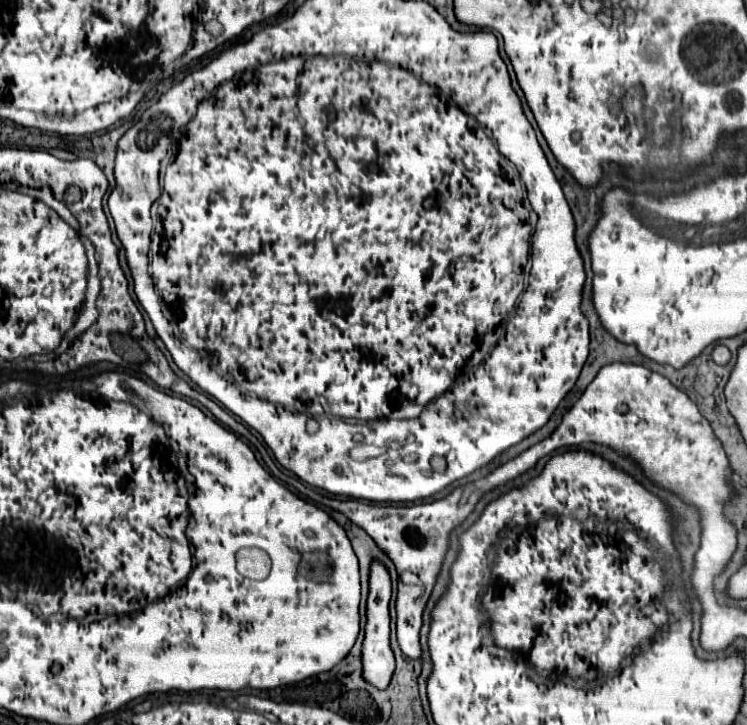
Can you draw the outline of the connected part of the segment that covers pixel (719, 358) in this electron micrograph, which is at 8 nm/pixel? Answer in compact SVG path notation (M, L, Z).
M715 344L715 350L713 350L713 360L715 360L715 364L725 366L725 364L731 360L731 352L727 350L727 346L723 346L723 344Z

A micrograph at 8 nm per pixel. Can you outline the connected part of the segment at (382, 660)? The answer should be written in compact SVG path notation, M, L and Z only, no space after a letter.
M373 560L369 570L369 596L367 596L367 624L365 624L365 640L363 640L363 680L371 686L385 690L391 682L391 676L395 672L395 654L391 650L389 634L391 634L391 618L389 618L389 600L391 600L391 576L383 562Z

